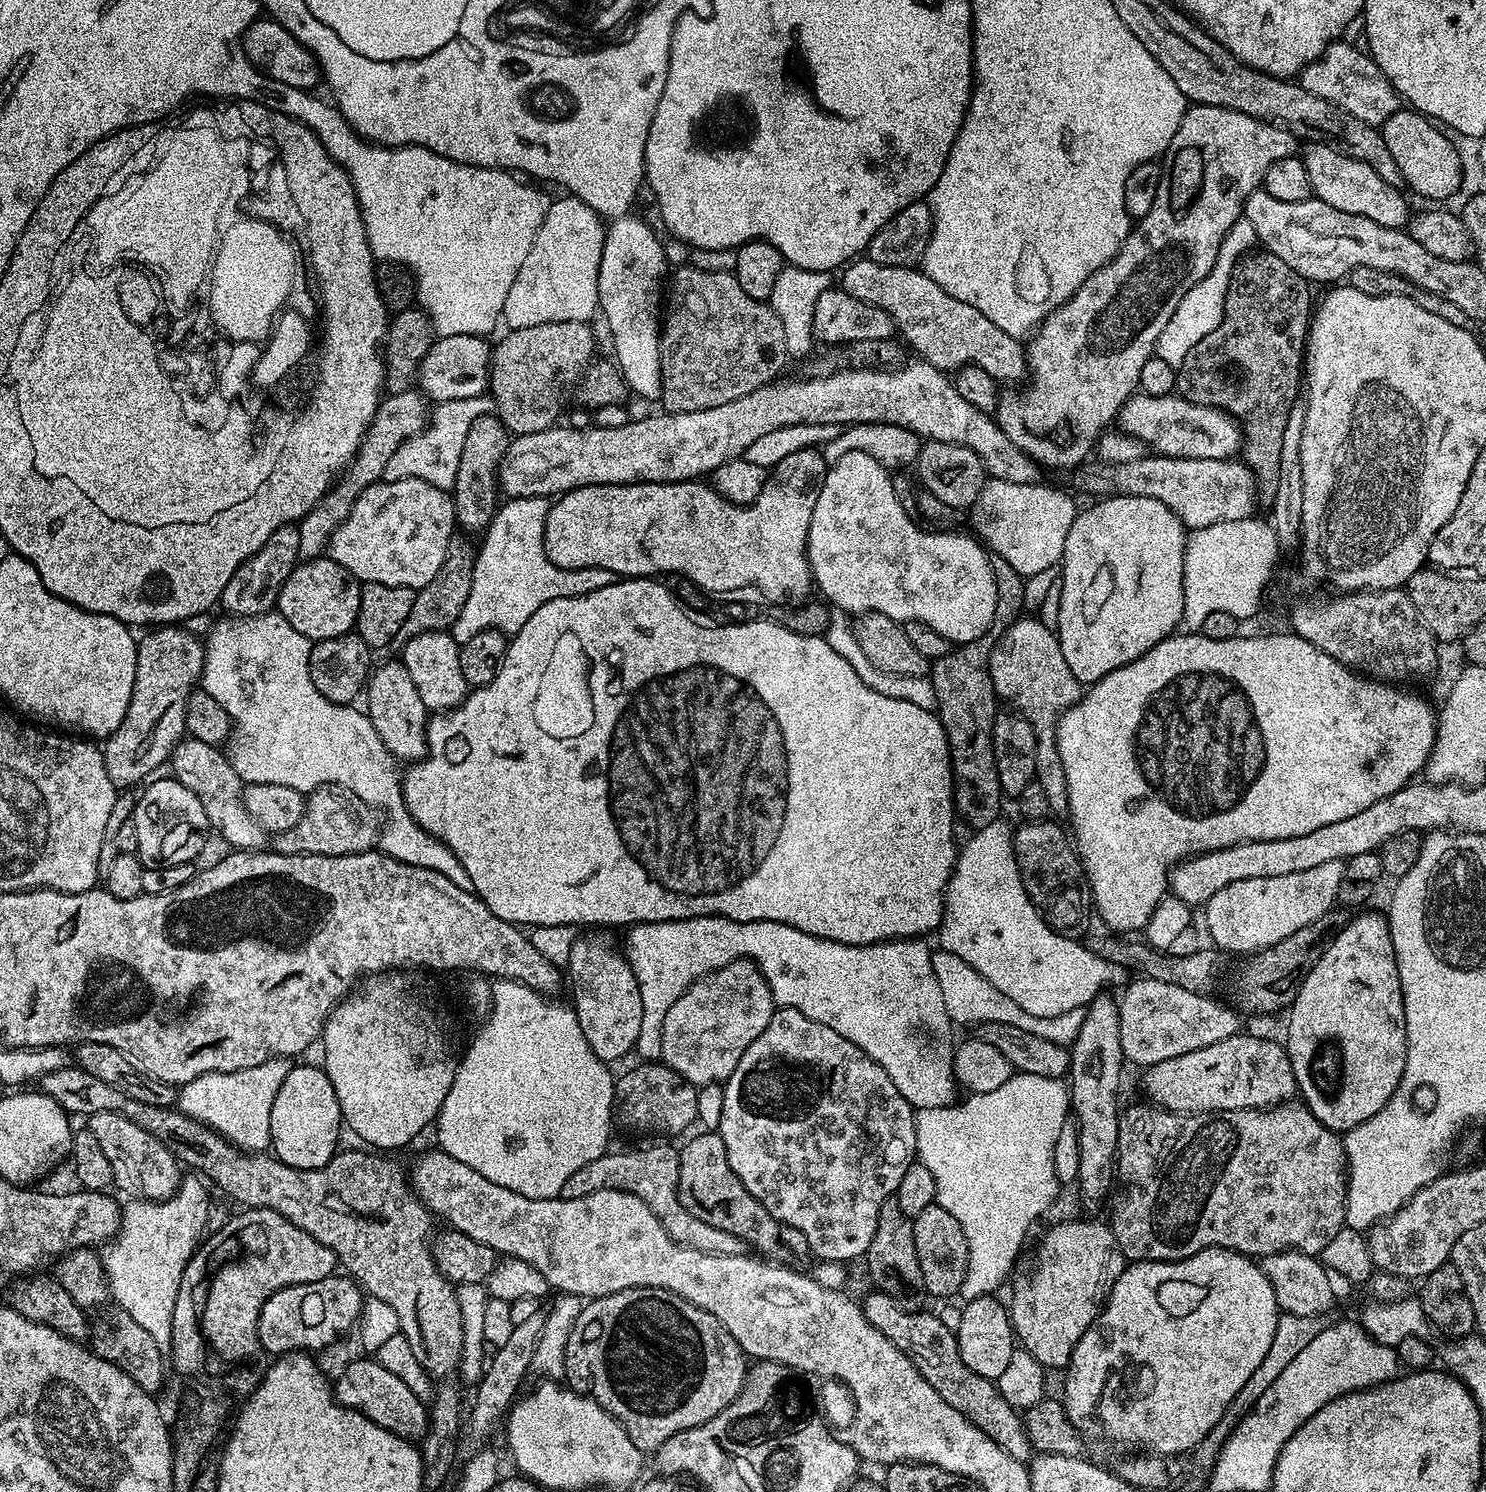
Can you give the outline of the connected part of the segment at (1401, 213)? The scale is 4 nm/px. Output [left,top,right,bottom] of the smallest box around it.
[1302,142,1409,228]

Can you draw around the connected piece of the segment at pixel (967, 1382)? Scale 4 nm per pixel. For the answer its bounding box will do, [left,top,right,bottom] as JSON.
[862,1290,1034,1461]

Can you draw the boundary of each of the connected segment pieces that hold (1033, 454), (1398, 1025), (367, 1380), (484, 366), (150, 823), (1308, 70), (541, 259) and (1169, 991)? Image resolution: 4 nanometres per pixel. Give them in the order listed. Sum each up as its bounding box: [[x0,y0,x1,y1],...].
[[994,104,1298,470],[1286,911,1408,1134],[334,1359,428,1441],[416,334,492,404],[132,778,210,868],[1298,42,1402,126],[510,194,606,330],[1118,978,1241,1066]]

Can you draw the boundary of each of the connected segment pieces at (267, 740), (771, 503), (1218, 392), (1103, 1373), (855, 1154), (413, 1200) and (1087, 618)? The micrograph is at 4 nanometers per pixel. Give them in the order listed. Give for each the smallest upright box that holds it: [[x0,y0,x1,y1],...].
[[202,610,472,892],[544,448,829,606],[1175,250,1314,502],[1062,1248,1281,1456],[719,1007,917,1262],[38,1066,464,1382],[1055,496,1186,686]]

